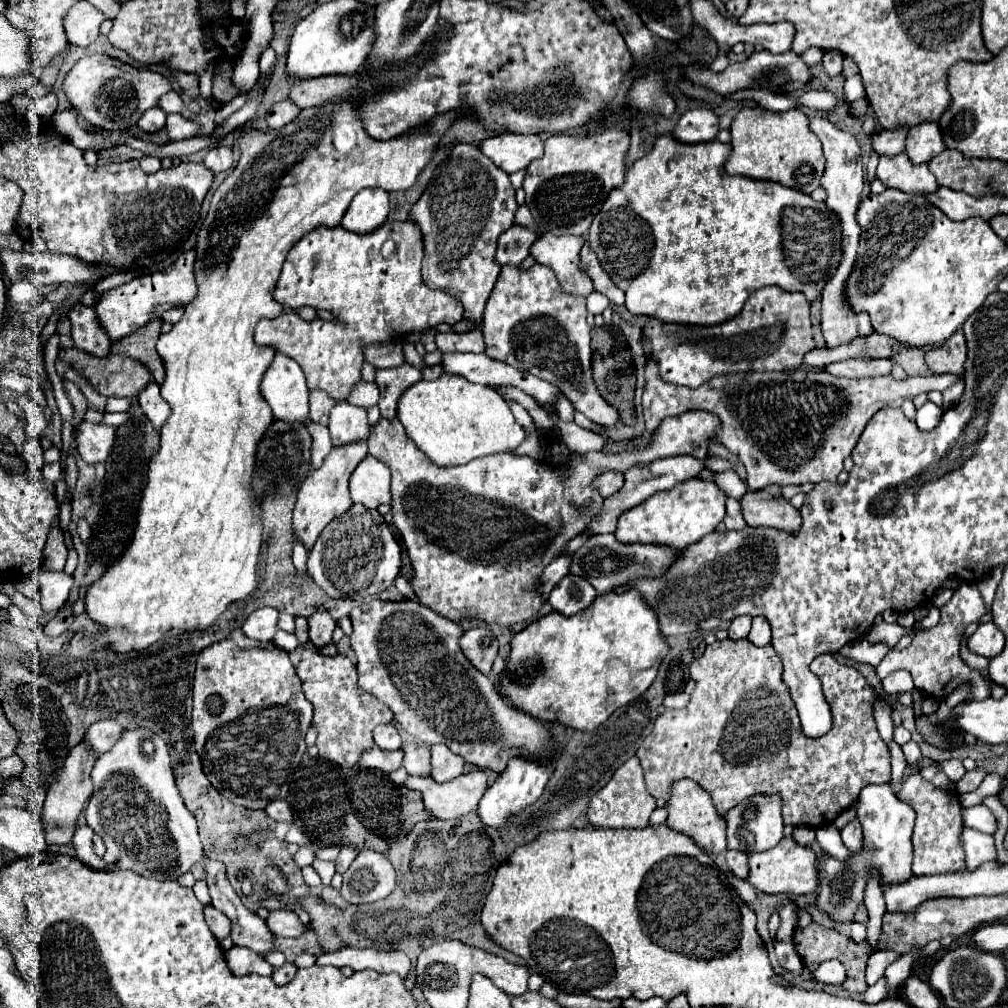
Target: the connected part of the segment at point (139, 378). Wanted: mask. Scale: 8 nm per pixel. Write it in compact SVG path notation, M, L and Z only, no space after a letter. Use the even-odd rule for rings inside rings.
M65 349L59 353L59 359L73 365L105 397L137 397L153 381L149 369L131 357L119 357L119 355L95 357L91 353L81 351L81 349Z

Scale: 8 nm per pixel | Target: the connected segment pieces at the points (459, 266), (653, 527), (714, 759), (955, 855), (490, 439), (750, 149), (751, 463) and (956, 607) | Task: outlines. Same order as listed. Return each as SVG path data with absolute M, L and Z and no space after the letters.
M455 145L447 163L433 173L421 199L409 211L409 219L417 221L423 233L425 285L457 297L465 307L465 317L477 327L501 271L493 261L497 237L513 225L517 207L507 173L483 157L479 147Z
M699 477L683 481L669 491L659 491L651 495L641 505L625 511L619 517L615 537L623 543L659 543L671 545L675 549L685 549L687 545L699 541L725 517L727 493L715 485L715 481L703 481Z
M723 639L707 645L705 653L691 663L691 677L697 681L697 689L691 693L689 705L679 711L667 709L659 715L653 731L637 749L647 791L655 799L667 801L669 785L687 777L711 795L719 815L755 793L775 793L783 799L783 821L787 825L819 829L819 825L827 827L841 811L855 803L861 785L889 783L891 755L889 747L879 737L875 723L875 689L855 667L839 663L831 655L819 655L813 659L811 671L819 677L833 715L833 727L817 739L807 737L801 729L797 709L783 681L783 665L771 645L755 647L749 639Z
M915 773L903 781L903 787L897 793L897 797L901 801L909 803L917 813L915 831L911 837L913 874L917 876L937 875L965 869L965 857L963 857L963 849L959 845L959 833L963 829L963 819L959 813L961 811L959 799L955 795L949 795L949 793L933 787L929 781L921 779L919 773Z
M443 373L435 381L419 381L405 391L397 405L397 417L403 423L409 439L437 465L465 465L477 457L513 453L527 439L527 431L517 423L505 399L495 389L469 383L465 377L451 373Z
M761 107L741 109L731 123L731 147L733 153L725 163L725 171L729 175L775 181L805 195L819 187L819 177L825 169L821 141L809 129L807 115L799 109L783 113L773 113Z
M647 361L645 369L645 393L643 393L643 415L645 415L645 439L635 439L627 443L625 449L633 445L645 445L649 441L649 433L661 423L661 419L669 415L679 415L679 401L691 401L689 409L713 411L721 419L721 429L715 435L715 441L723 443L731 453L745 461L747 467L747 485L757 491L765 485L805 485L805 483L821 483L821 481L837 481L837 475L843 471L843 459L851 455L857 439L867 425L867 421L883 407L893 403L895 399L915 397L919 393L929 391L945 391L953 383L961 381L961 375L931 375L931 377L907 377L905 381L895 381L889 377L873 377L873 379L845 379L833 377L827 371L787 371L787 373L733 373L727 377L713 377L707 385L699 389L683 389L677 385L667 385L657 377L657 365Z
M963 583L959 589L955 589L953 597L941 607L939 623L931 629L917 629L915 637L913 637L913 641L907 649L903 649L903 651L891 649L883 657L883 661L877 665L877 675L883 679L897 669L907 669L913 675L915 687L927 691L929 695L933 695L937 699L947 697L955 687L959 687L965 681L969 681L973 685L973 691L967 699L989 697L989 681L983 679L975 669L969 669L963 663L963 659L959 657L959 645L961 645L961 639L963 639L965 627L973 621L979 621L983 615L985 615L985 605L983 605L983 599L977 591L977 585Z

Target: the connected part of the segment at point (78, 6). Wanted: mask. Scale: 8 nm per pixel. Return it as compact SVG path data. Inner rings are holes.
M87 1L75 3L65 17L67 41L79 47L89 47L97 39L103 21L105 21L103 13L99 13L91 3Z

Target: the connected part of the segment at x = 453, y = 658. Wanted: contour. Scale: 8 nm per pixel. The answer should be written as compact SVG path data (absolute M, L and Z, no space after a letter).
M411 599L371 601L365 607L355 607L349 619L353 623L349 639L351 649L357 655L359 689L385 703L393 711L395 721L401 723L409 735L415 735L429 747L443 743L467 763L493 769L497 773L505 769L507 759L515 757L515 753L527 753L527 749L539 749L539 745L543 745L543 723L507 703L491 679L467 661L459 647L459 639L463 637L463 629L459 625Z

